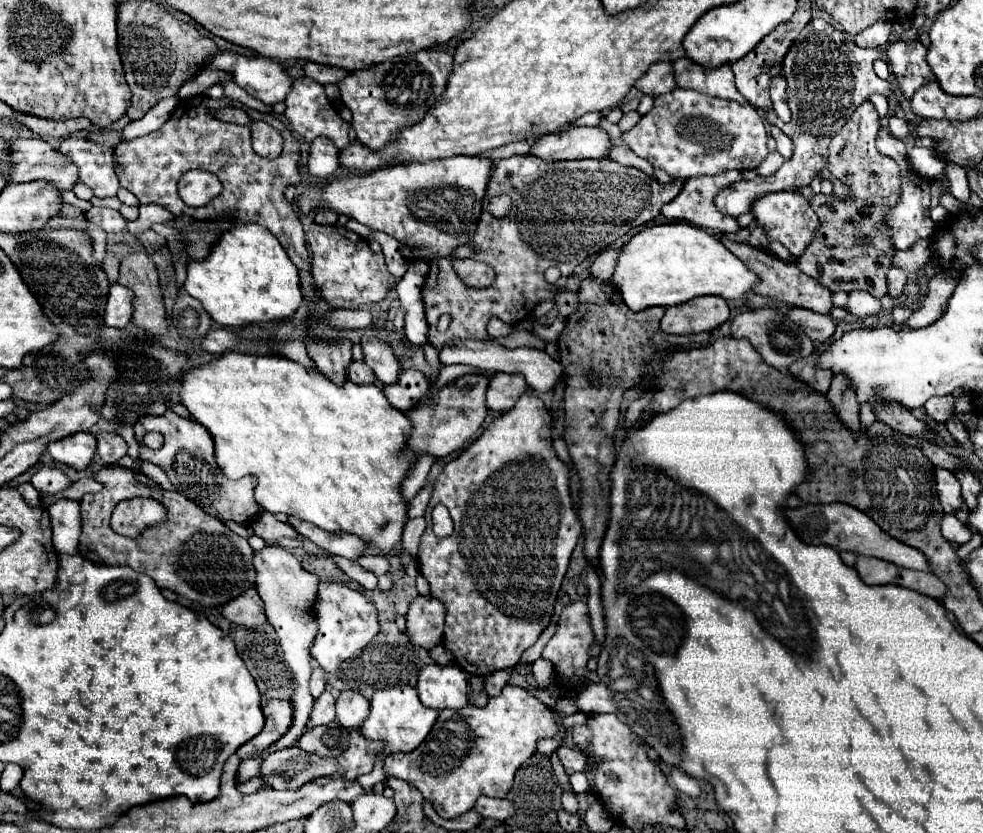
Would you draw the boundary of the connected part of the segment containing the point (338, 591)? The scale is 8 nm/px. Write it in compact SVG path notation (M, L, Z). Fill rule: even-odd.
M319 579L317 601L313 603L311 611L315 613L317 619L317 637L313 641L311 653L313 659L329 673L339 671L343 661L347 661L355 651L361 651L361 647L367 647L379 633L375 605L363 593L335 581Z

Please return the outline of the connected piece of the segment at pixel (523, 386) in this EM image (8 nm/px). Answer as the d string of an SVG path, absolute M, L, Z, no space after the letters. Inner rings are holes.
M495 373L487 389L487 405L491 411L509 411L527 389L529 387L521 373Z

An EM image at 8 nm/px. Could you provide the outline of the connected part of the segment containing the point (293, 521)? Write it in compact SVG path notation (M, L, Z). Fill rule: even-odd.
M289 517L287 525L291 525L299 535L307 537L309 541L313 541L317 547L325 549L331 555L341 555L347 559L359 559L365 555L365 541L357 539L355 535L347 535L347 533L329 533L325 529L319 529L311 523L303 523L297 517Z

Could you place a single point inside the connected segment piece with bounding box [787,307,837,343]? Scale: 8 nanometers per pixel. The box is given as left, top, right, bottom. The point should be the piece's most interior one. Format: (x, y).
(819, 327)

